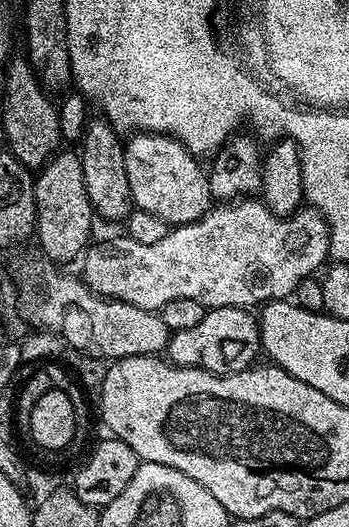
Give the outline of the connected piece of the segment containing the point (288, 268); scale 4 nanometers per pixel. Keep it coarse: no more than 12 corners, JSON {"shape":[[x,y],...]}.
{"shape":[[258,197],[211,206],[153,245],[91,242],[97,295],[161,312],[290,299],[330,226]]}

